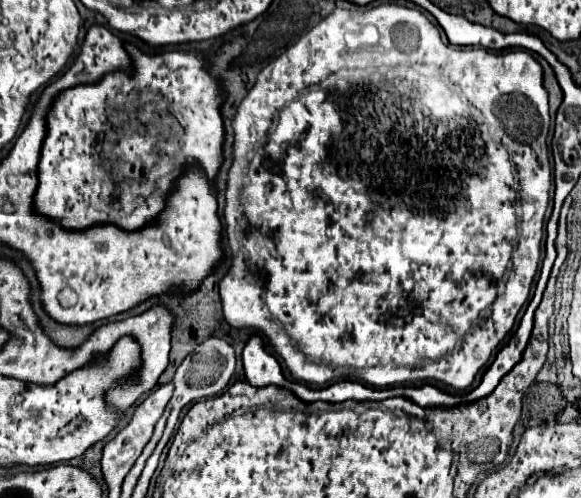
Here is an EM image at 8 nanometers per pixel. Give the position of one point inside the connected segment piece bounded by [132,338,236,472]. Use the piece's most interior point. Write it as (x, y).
(204, 373)

